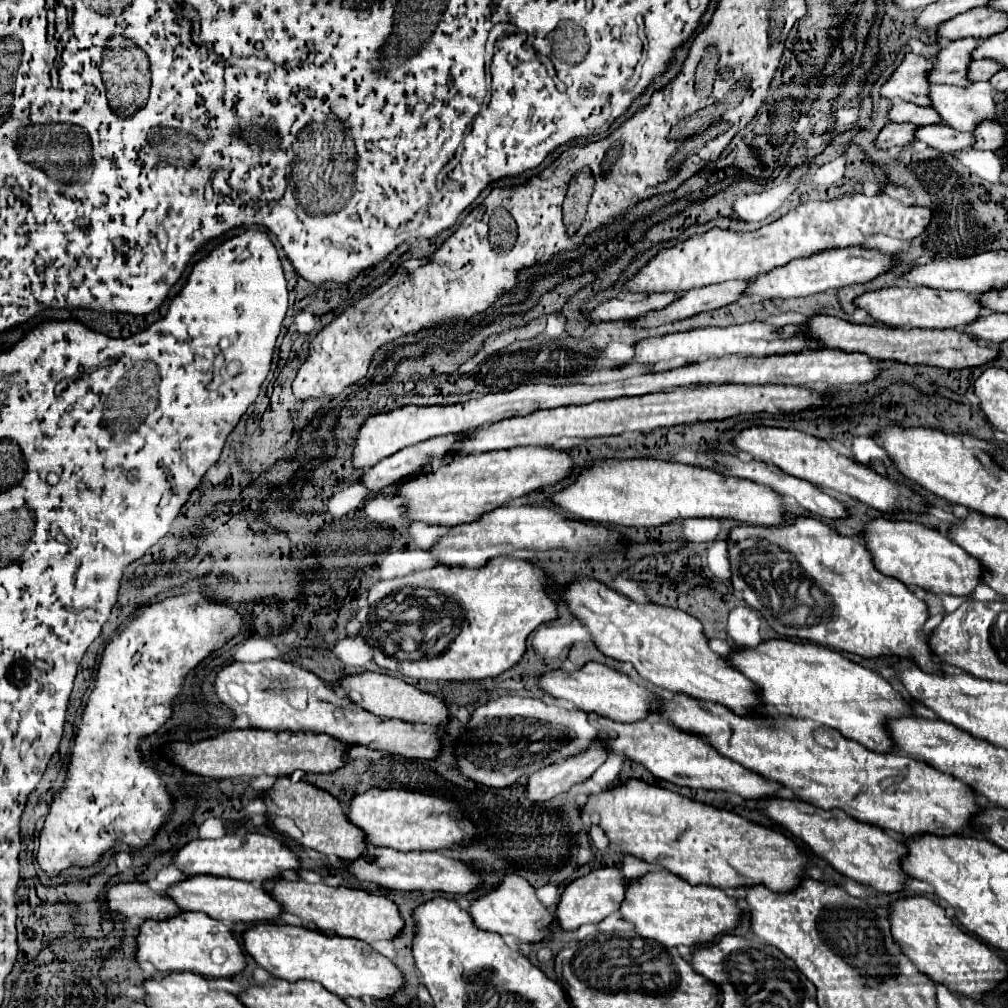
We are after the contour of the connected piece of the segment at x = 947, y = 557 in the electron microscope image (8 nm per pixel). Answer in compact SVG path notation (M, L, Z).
M876 519L866 527L864 541L874 557L876 567L882 573L900 579L906 585L916 585L930 593L970 597L976 585L982 583L984 567L978 559L968 555L960 545L956 545L946 535L928 529L920 523Z

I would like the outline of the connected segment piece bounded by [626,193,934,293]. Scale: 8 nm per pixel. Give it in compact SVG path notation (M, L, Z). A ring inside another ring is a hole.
M880 193L874 197L866 195L844 195L832 201L810 201L802 203L796 209L788 211L784 217L760 227L758 231L752 233L734 233L734 231L722 231L722 229L712 229L704 235L690 237L684 243L676 243L676 247L660 251L632 281L626 283L626 291L630 293L642 293L642 291L690 291L694 287L704 287L704 285L714 285L714 283L724 283L730 279L754 279L758 275L764 275L776 267L784 267L794 259L802 257L812 257L820 251L826 249L844 249L852 245L862 245L870 235L888 235L894 239L910 241L918 235L922 235L934 219L934 213L928 207L918 207L918 205L904 205L898 199L890 199L888 195Z

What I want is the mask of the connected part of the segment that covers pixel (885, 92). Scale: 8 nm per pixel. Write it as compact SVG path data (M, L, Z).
M908 53L904 61L898 65L896 73L882 87L882 97L886 99L902 99L922 107L930 107L930 81L928 73L932 71L932 63L922 55Z

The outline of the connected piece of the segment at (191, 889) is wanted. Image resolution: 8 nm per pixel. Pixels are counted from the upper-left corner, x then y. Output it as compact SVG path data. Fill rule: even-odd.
M194 875L178 885L172 885L166 893L184 909L184 911L202 911L218 921L226 923L274 923L282 905L258 883L242 883L236 879L214 879L210 875Z

